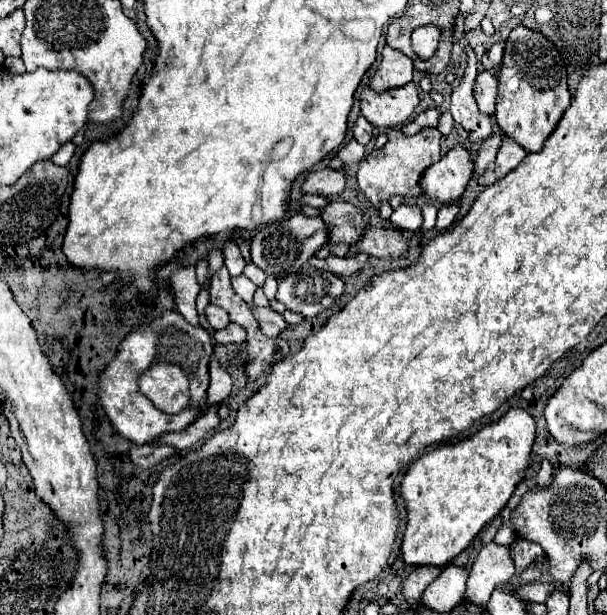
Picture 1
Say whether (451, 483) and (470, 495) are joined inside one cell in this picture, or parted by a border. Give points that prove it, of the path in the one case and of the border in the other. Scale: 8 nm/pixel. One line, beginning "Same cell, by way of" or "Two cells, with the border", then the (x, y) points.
Same cell, by way of (460, 485)

